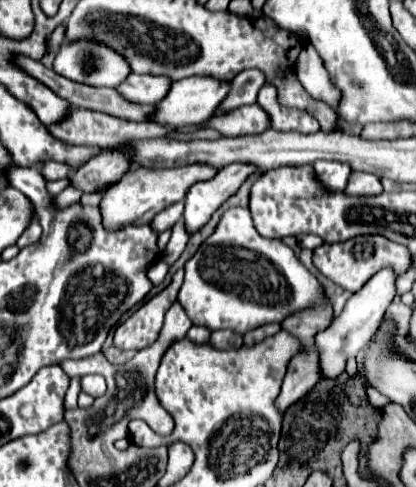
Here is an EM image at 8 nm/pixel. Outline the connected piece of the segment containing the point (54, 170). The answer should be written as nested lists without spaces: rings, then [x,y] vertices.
[[[46,163],[44,167],[42,167],[42,175],[48,179],[48,181],[54,181],[54,179],[66,179],[68,175],[70,175],[70,165],[66,167],[64,163]]]

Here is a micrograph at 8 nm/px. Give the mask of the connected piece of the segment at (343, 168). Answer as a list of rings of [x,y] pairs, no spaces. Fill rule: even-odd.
[[[318,161],[318,163],[314,163],[314,171],[318,171],[318,179],[322,179],[322,183],[326,183],[326,187],[334,187],[334,191],[344,191],[352,169],[348,163]]]

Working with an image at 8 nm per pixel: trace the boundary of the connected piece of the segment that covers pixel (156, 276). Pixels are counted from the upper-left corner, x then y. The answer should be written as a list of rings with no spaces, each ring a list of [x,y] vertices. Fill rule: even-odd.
[[[158,259],[158,261],[156,261],[152,267],[150,267],[150,271],[148,271],[148,275],[150,275],[150,281],[152,281],[154,285],[160,285],[160,283],[164,281],[164,277],[166,277],[168,269],[170,269],[170,265],[168,265],[166,261]]]

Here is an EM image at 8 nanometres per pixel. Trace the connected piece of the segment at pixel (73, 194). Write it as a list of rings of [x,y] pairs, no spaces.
[[[66,187],[66,189],[56,197],[54,203],[58,203],[60,207],[64,207],[64,205],[70,205],[70,203],[80,201],[80,197],[82,197],[82,191],[80,191],[80,189],[76,189],[76,187]]]

